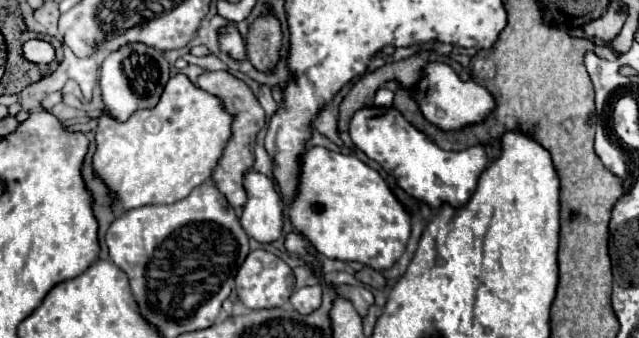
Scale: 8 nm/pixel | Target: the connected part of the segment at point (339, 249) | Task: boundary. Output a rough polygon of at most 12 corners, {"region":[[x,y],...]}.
{"region":[[309,147],[289,219],[321,255],[391,269],[409,211],[355,155]]}

